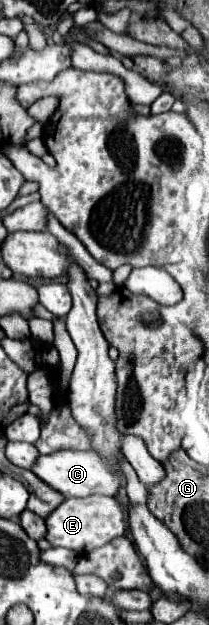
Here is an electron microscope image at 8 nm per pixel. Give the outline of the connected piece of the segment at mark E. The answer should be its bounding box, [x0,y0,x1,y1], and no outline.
[47,496,125,554]

